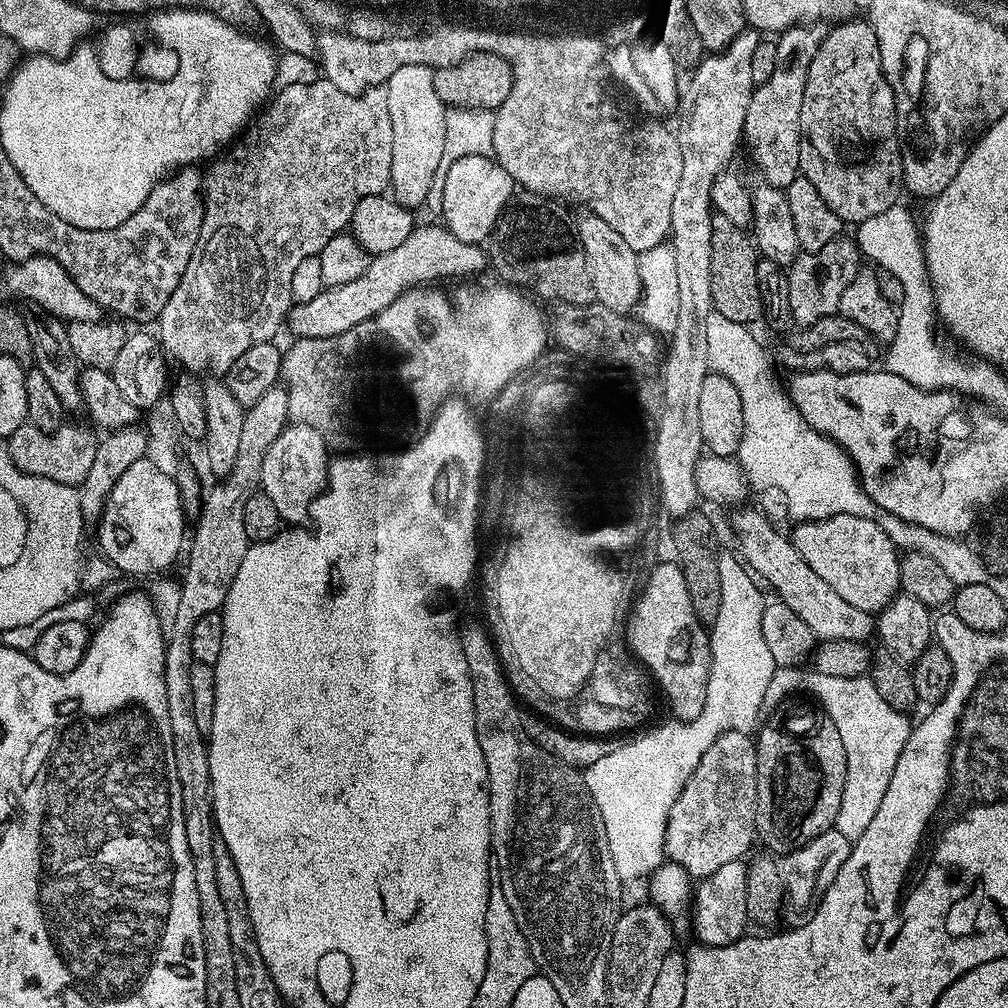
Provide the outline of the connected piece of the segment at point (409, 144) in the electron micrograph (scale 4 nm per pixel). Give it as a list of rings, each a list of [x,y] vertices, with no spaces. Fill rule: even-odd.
[[[402,66],[400,70],[394,70],[386,87],[390,127],[394,129],[394,150],[390,154],[390,192],[404,208],[416,210],[431,192],[433,195],[434,185],[442,172],[440,163],[446,142],[446,105],[434,90],[433,69],[426,66]]]

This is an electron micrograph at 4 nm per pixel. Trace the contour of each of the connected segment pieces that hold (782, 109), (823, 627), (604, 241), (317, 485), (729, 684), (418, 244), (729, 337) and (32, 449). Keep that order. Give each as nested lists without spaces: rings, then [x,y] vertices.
[[[820,22],[794,24],[779,33],[776,45],[776,61],[774,74],[766,78],[766,82],[755,85],[750,98],[750,106],[746,106],[746,122],[744,123],[743,143],[752,151],[752,160],[760,171],[760,176],[769,188],[786,190],[790,182],[800,175],[800,115],[802,114],[802,94],[806,94],[806,78],[810,70],[810,62],[814,62],[814,54],[818,54],[818,46],[823,42],[826,28]]]
[[[737,507],[732,516],[732,532],[736,535],[743,563],[765,585],[768,583],[776,591],[775,599],[779,603],[790,606],[790,610],[794,610],[794,614],[798,614],[798,618],[802,618],[802,622],[810,626],[817,641],[867,641],[867,636],[871,637],[874,632],[873,613],[858,610],[858,606],[850,606],[850,602],[838,598],[838,594],[834,594],[834,590],[830,590],[830,586],[826,586],[826,582],[822,582],[822,578],[818,578],[818,574],[814,574],[814,570],[806,566],[806,560],[798,554],[791,539],[785,533],[783,536],[758,509],[748,507]]]
[[[584,214],[575,225],[576,235],[586,254],[586,266],[590,270],[590,282],[594,282],[595,303],[621,314],[635,309],[640,303],[640,258],[630,245],[614,229],[602,222],[602,218]]]
[[[289,423],[282,434],[270,444],[262,462],[259,474],[260,489],[270,502],[277,507],[281,521],[292,526],[304,526],[309,523],[313,501],[328,483],[328,443],[318,430],[311,429],[305,423]]]
[[[713,652],[706,682],[706,702],[698,718],[664,724],[653,732],[642,733],[629,744],[617,743],[610,754],[606,754],[606,758],[598,758],[598,762],[586,769],[583,773],[584,784],[592,795],[593,805],[602,825],[606,855],[614,862],[614,870],[618,875],[621,872],[642,872],[647,878],[660,867],[665,859],[664,835],[670,806],[674,806],[690,774],[702,762],[702,754],[710,750],[710,746],[722,733],[748,732],[757,727],[762,716],[762,697],[766,694],[770,678],[774,678],[777,666],[774,658],[770,658],[770,652]]]
[[[439,223],[436,224],[424,224],[421,228],[420,225],[413,227],[410,238],[405,238],[396,249],[386,250],[386,254],[378,254],[377,256],[371,257],[366,266],[366,271],[364,271],[359,278],[354,278],[354,282],[346,282],[346,286],[334,286],[333,288],[324,287],[316,297],[310,298],[310,302],[306,302],[305,304],[293,303],[291,310],[288,312],[288,319],[286,321],[287,331],[292,331],[293,333],[291,335],[296,338],[334,338],[334,334],[346,334],[346,330],[354,330],[354,326],[358,326],[358,322],[366,322],[372,316],[376,316],[382,310],[386,310],[386,306],[393,304],[404,292],[419,289],[421,286],[431,285],[428,284],[431,280],[440,280],[443,276],[472,276],[475,272],[480,272],[483,268],[487,269],[489,267],[490,261],[485,249],[481,247],[481,245],[462,242],[462,238],[454,238],[454,234],[449,228],[443,227]]]
[[[713,310],[706,318],[704,329],[709,369],[730,378],[730,382],[738,386],[738,395],[742,398],[744,429],[735,459],[755,491],[757,488],[760,492],[768,492],[773,488],[781,492],[784,504],[796,522],[821,520],[834,514],[865,516],[882,526],[897,549],[930,554],[930,558],[934,558],[942,570],[946,570],[953,584],[985,583],[985,565],[977,553],[976,557],[963,544],[963,539],[940,536],[894,514],[882,512],[864,493],[858,483],[853,462],[844,453],[844,449],[829,436],[814,431],[792,405],[792,399],[782,384],[772,377],[772,364],[767,354],[760,349],[759,342],[752,337],[753,329],[749,325],[730,322]]]
[[[26,422],[18,426],[18,430],[14,430],[12,436],[7,437],[8,452],[12,456],[14,466],[18,466],[20,472],[79,486],[94,462],[94,450],[98,443],[98,436],[95,436],[97,433],[91,427],[88,428],[65,422],[58,430],[43,432]]]

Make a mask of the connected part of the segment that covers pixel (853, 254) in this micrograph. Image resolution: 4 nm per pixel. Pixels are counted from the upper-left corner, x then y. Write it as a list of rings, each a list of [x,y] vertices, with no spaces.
[[[837,238],[826,242],[822,250],[800,252],[796,259],[787,265],[788,309],[792,315],[793,325],[813,324],[818,322],[818,318],[839,313],[842,293],[846,286],[850,286],[850,282],[854,282],[862,267],[862,253],[857,248],[855,239],[844,239]]]

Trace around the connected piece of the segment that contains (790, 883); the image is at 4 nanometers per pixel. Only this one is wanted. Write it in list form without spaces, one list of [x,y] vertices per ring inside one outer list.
[[[835,830],[831,832],[823,832],[818,834],[818,838],[814,838],[810,842],[806,842],[806,846],[802,846],[793,852],[785,852],[779,857],[778,867],[780,869],[780,877],[782,878],[782,886],[784,887],[784,903],[786,907],[783,909],[782,916],[789,925],[795,926],[805,919],[811,913],[812,909],[824,899],[824,891],[835,883],[838,876],[838,870],[842,868],[842,862],[846,862],[846,858],[850,858],[850,850],[853,841],[847,840]]]

